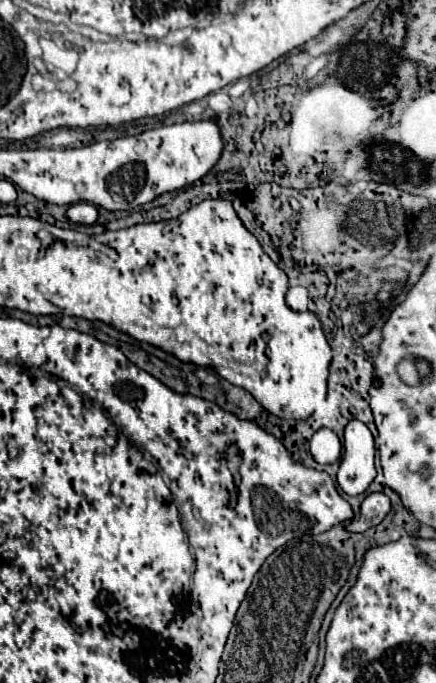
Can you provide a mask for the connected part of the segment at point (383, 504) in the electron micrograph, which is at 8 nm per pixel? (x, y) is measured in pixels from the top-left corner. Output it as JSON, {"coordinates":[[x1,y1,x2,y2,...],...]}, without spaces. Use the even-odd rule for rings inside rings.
{"coordinates":[[368,494,360,506,360,518,350,522,350,532,364,532,378,526,384,516,390,512,390,498,386,494]]}

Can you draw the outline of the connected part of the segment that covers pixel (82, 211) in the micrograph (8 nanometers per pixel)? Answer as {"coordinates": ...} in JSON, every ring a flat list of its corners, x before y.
{"coordinates":[[80,202,80,204,74,204,68,208,66,216,76,222,76,224,94,224,96,218,98,218,98,212,92,204,86,204,86,202]]}

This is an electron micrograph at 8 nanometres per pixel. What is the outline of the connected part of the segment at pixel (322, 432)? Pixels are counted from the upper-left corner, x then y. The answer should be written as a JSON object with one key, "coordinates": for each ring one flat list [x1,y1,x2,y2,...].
{"coordinates":[[320,428,312,436,310,454,318,464,332,464,332,462,340,460,342,446,340,446,338,436,330,428]]}

